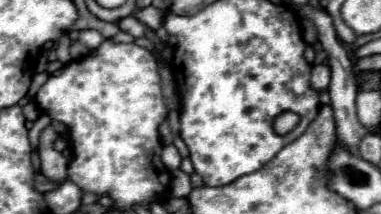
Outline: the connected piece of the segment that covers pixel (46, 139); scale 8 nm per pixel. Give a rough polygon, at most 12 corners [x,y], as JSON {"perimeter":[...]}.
{"perimeter":[[46,127],[40,135],[42,173],[62,185],[68,161],[54,151],[58,133]]}

